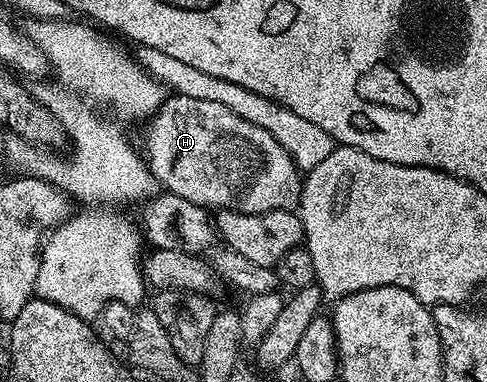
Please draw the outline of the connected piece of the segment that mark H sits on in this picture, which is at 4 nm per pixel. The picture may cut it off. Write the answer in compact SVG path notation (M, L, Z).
M173 93L152 115L148 126L146 161L159 185L169 194L182 196L212 212L233 210L247 214L261 214L271 210L291 210L300 205L302 172L294 164L290 152L258 124L242 120L230 108L214 104L211 100L194 100L194 96Z

